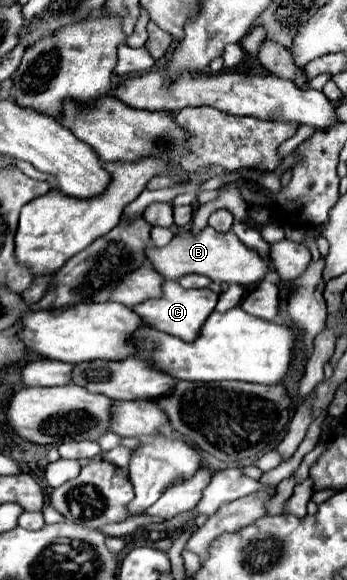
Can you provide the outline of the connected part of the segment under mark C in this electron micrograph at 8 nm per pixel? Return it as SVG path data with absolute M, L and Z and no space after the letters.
M165 280L161 298L145 300L143 304L133 306L131 310L141 318L141 322L147 328L161 330L165 334L171 334L171 336L177 336L185 342L191 342L191 340L195 340L195 336L197 336L199 328L203 326L203 322L207 320L207 316L215 310L215 304L217 304L217 294L209 288L185 290L185 288L181 288L181 284L177 280Z

